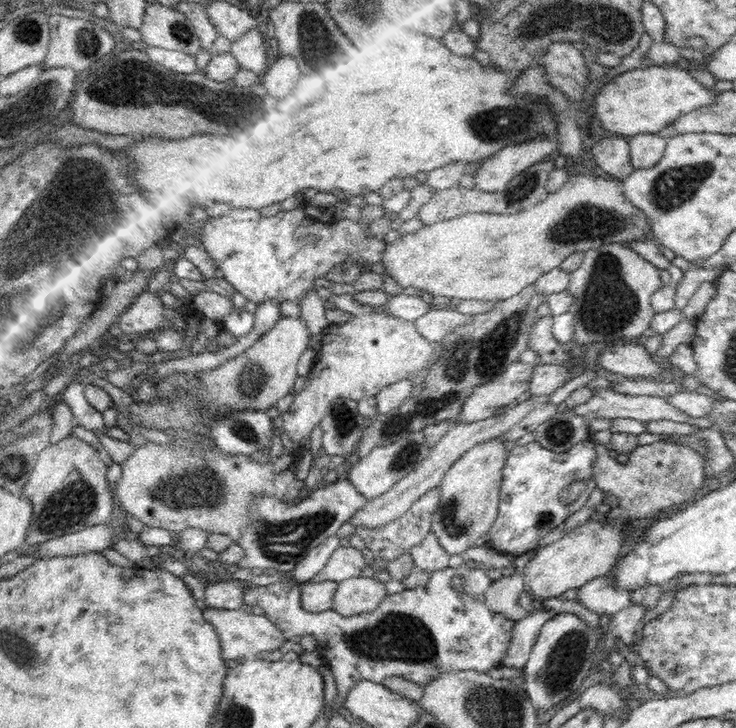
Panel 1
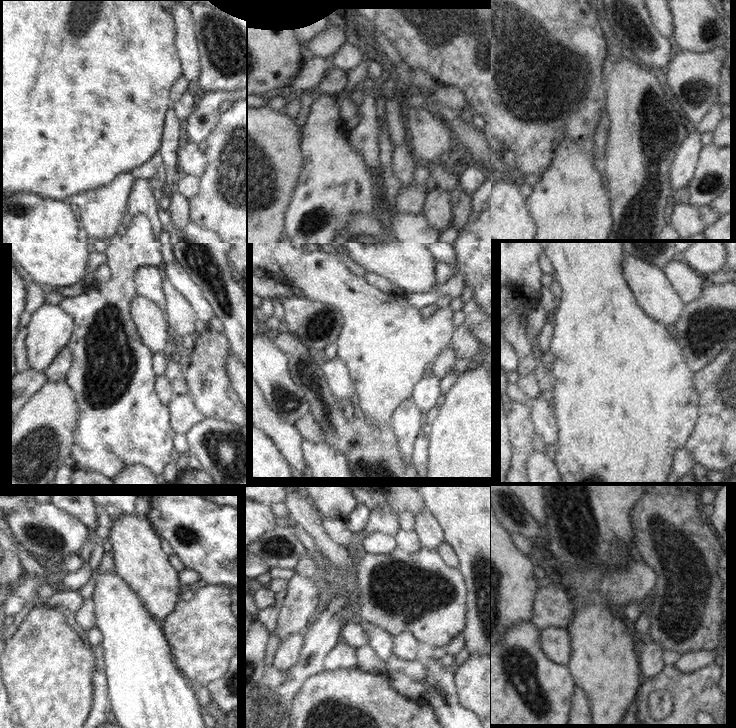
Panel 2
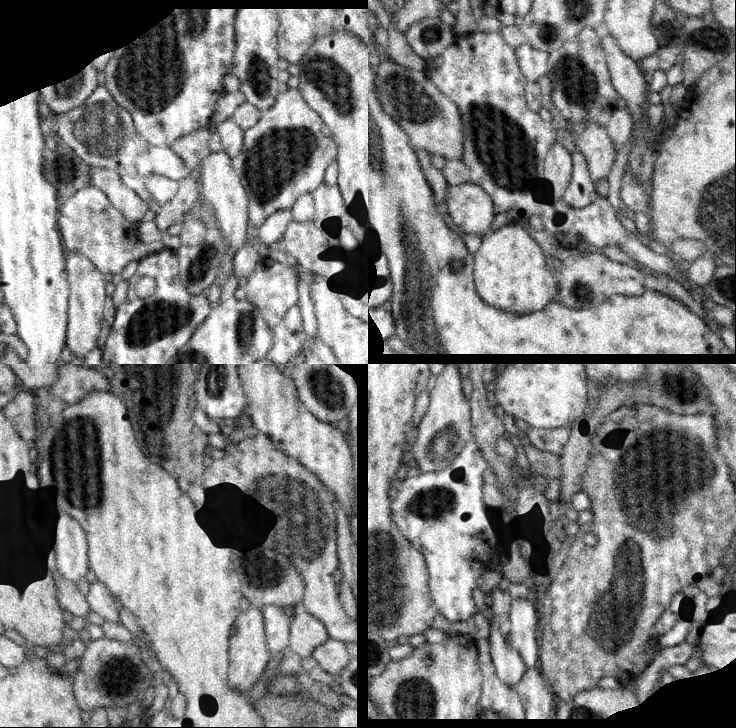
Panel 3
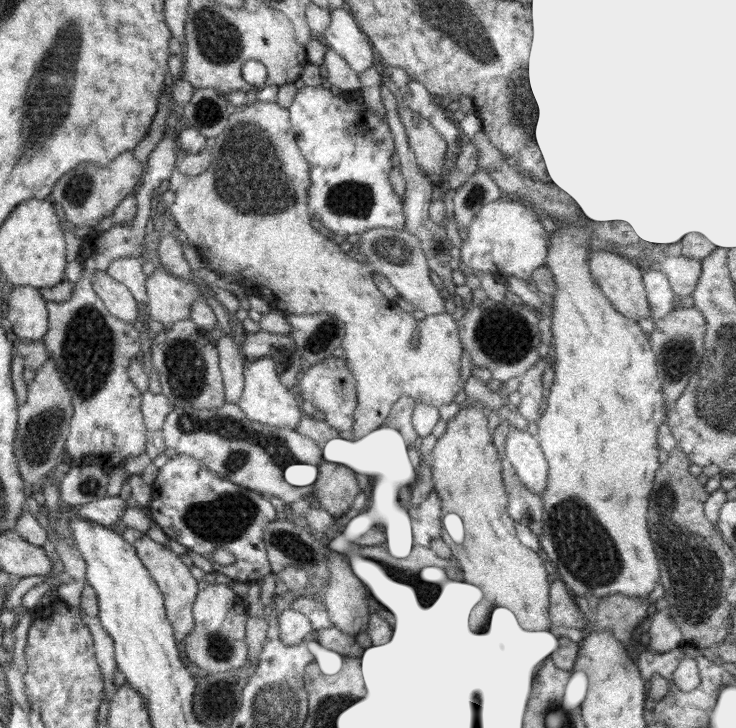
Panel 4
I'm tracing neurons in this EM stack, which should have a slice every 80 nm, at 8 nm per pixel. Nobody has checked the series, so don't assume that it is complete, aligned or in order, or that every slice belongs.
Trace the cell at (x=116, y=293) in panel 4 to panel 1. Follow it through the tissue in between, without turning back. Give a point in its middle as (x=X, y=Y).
(x=357, y=595)

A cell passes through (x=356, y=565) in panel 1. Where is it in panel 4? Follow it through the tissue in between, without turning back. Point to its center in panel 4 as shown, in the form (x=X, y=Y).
(x=169, y=298)

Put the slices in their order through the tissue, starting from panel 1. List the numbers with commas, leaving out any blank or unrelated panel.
1, 2, 3, 4

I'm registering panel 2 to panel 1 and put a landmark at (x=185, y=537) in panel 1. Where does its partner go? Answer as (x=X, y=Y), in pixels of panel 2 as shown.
(x=198, y=160)

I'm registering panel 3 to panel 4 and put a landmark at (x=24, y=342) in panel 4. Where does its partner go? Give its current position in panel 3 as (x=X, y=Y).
(x=455, y=192)

